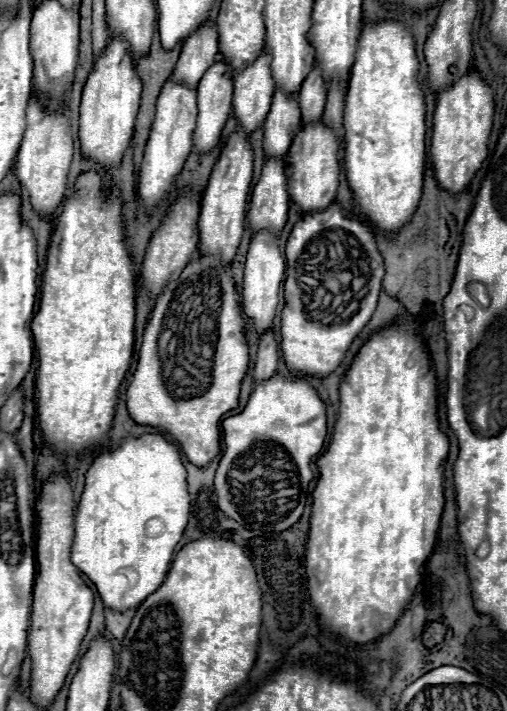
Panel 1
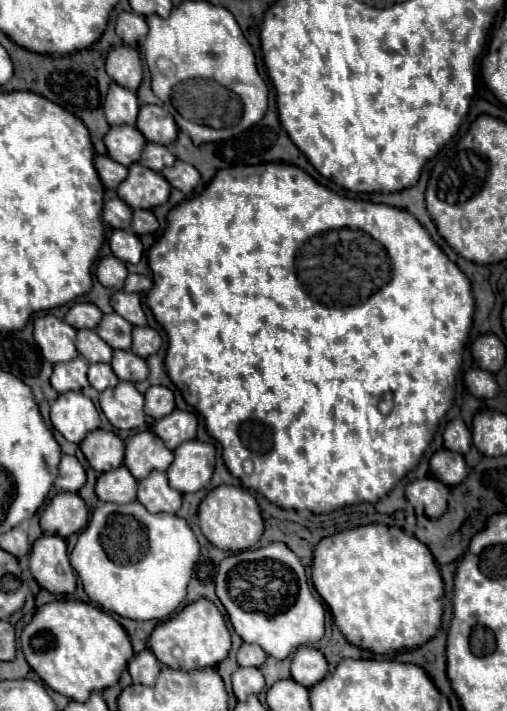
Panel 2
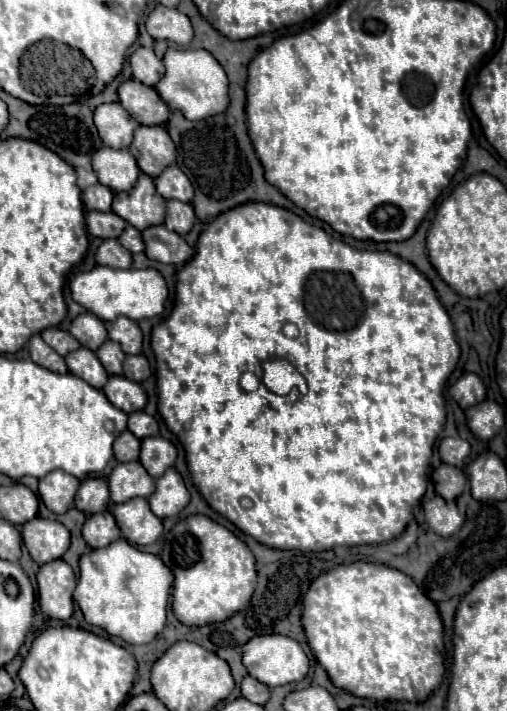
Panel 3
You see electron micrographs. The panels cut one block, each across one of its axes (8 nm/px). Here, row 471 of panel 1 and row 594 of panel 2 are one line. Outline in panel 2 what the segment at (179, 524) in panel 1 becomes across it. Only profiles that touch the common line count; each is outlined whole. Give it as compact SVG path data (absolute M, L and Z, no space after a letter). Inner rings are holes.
M138 500L130 504L100 502L88 526L70 554L70 562L82 578L86 594L104 610L132 620L166 620L186 598L186 584L192 578L200 554L198 540L188 522L176 514L150 514Z

